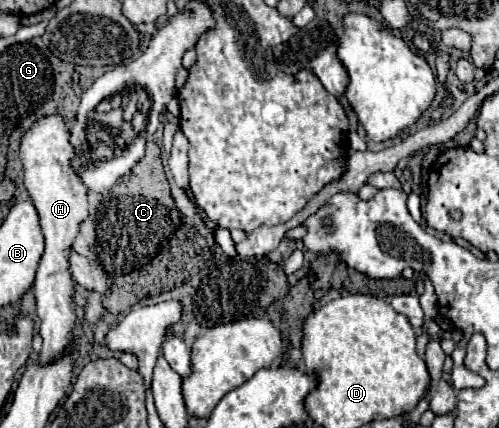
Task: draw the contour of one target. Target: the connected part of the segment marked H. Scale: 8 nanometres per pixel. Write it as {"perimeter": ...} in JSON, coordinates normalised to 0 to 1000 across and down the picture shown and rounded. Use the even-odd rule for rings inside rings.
{"perimeter":[[[120,266],[88,271],[48,308],[36,341],[36,369],[48,393],[48,439],[60,453],[60,467],[80,505],[84,547],[92,556],[92,589],[72,636],[68,696],[80,743],[80,785],[88,794],[80,850],[96,850],[104,841],[116,841],[140,813],[148,762],[156,752],[148,710],[152,659],[140,640],[140,593],[160,523],[176,509],[176,439],[144,388],[152,350],[140,336],[136,280]]]}

